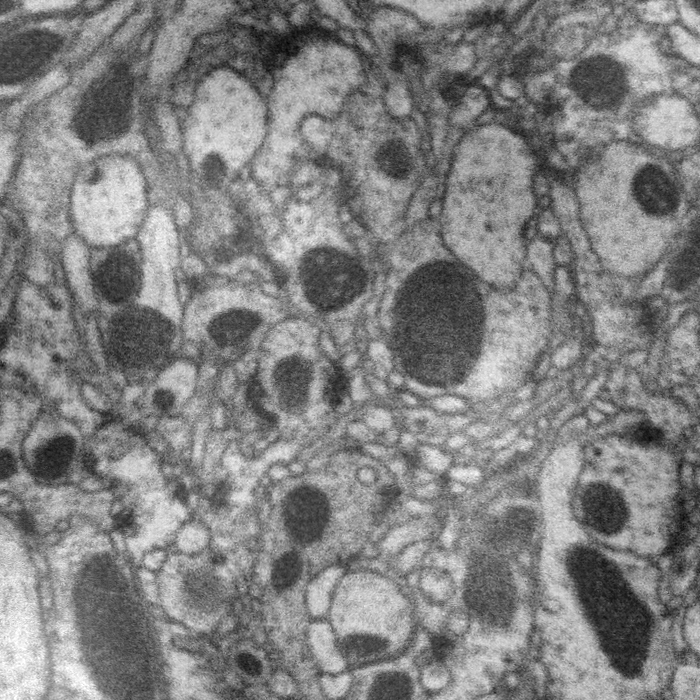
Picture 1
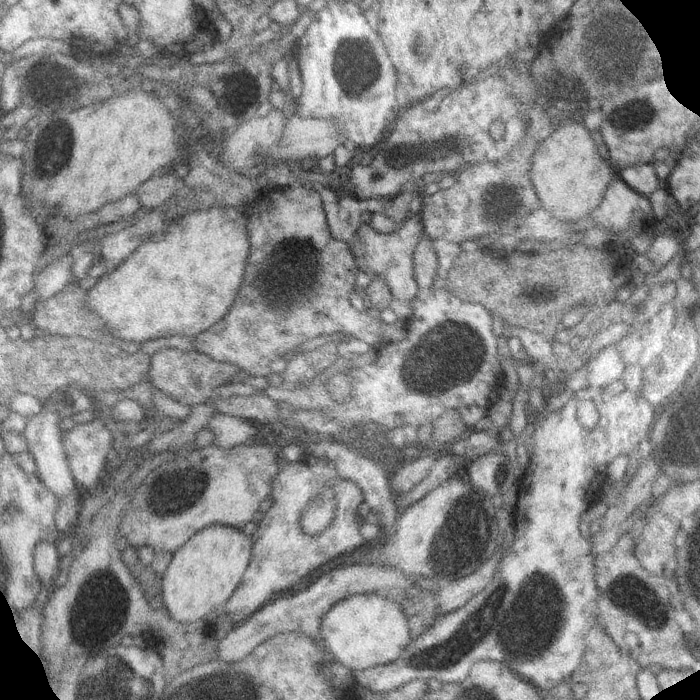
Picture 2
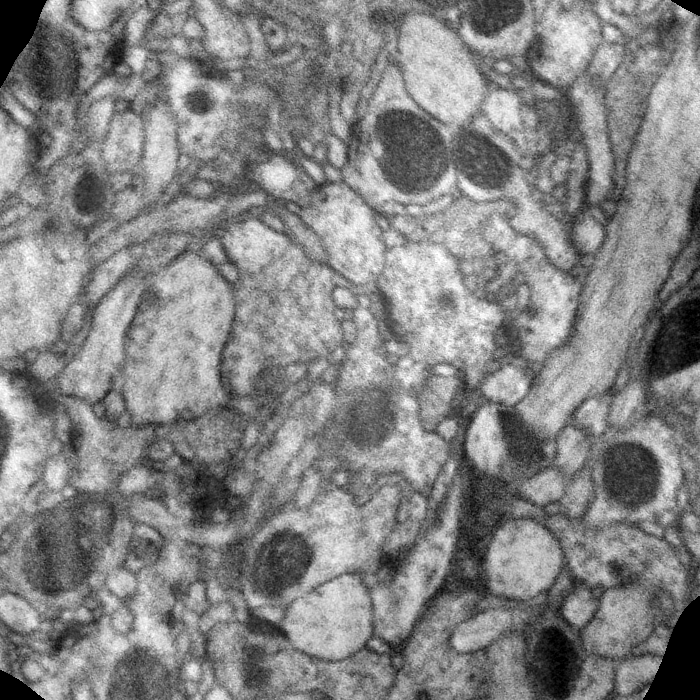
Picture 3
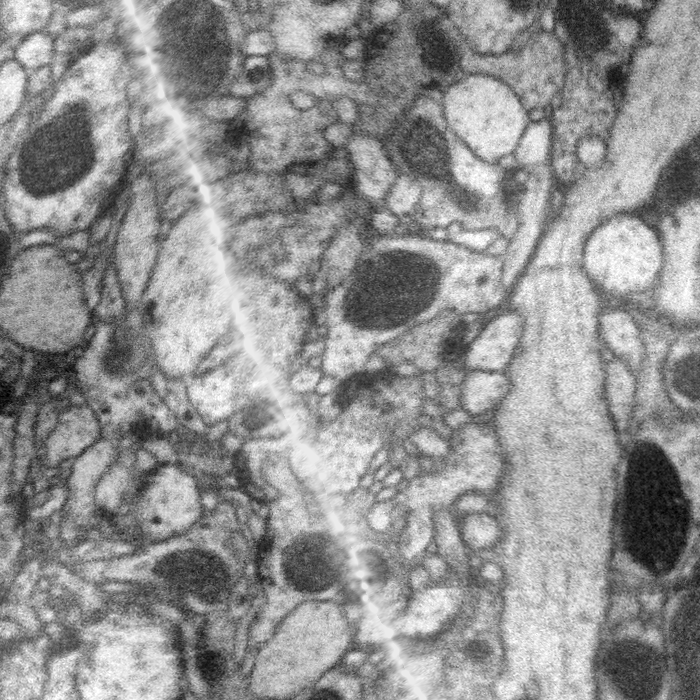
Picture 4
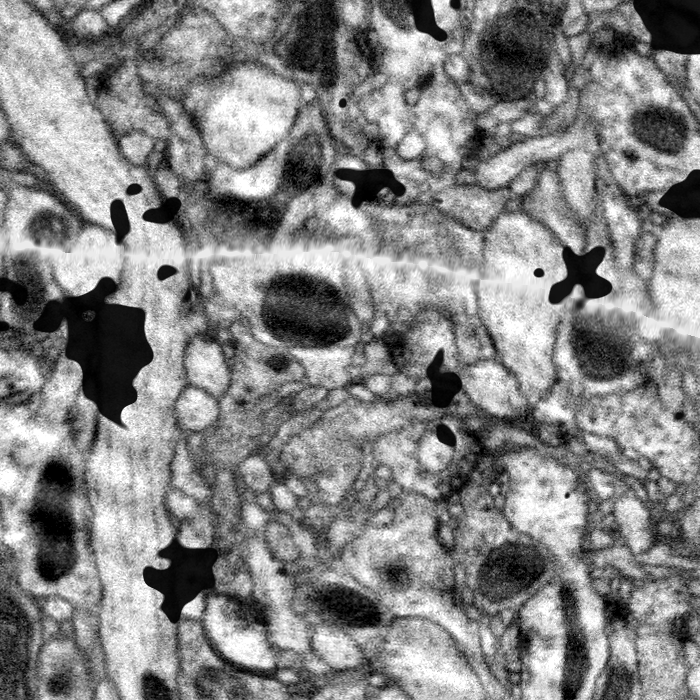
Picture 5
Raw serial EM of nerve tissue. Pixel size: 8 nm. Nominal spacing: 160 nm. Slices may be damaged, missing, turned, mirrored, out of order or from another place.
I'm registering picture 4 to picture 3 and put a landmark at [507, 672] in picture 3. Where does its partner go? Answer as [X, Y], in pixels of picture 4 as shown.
[644, 145]

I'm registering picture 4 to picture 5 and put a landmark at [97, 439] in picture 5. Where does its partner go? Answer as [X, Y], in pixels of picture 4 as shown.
[605, 438]

